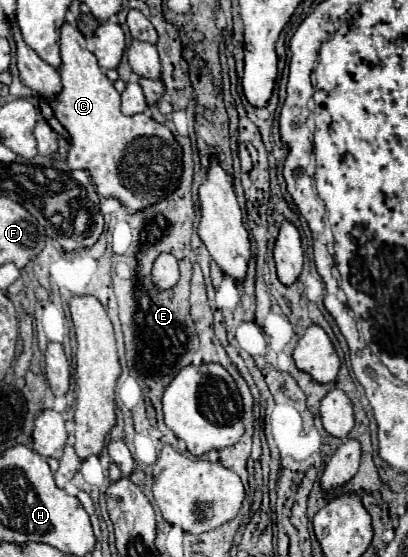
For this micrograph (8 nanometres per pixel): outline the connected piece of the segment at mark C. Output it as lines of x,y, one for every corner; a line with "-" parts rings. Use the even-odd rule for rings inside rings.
70,24
62,26
60,54
64,88
52,108
70,134
66,164
72,170
88,170
98,194
120,200
128,212
140,212
140,208
148,208
148,204
156,204
156,200
174,192
182,176
182,146
170,128
150,116
124,116
120,112
120,94
88,50
82,32
-
142,136
146,140
136,140

